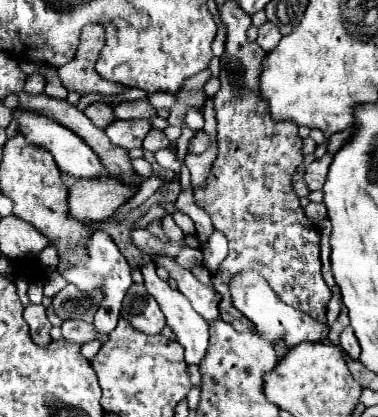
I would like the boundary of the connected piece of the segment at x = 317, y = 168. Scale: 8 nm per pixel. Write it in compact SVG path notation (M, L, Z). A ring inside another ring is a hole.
M324 154L322 158L318 158L310 166L306 166L304 180L306 180L306 184L308 184L310 190L320 190L324 186L330 162L332 162L332 154Z

